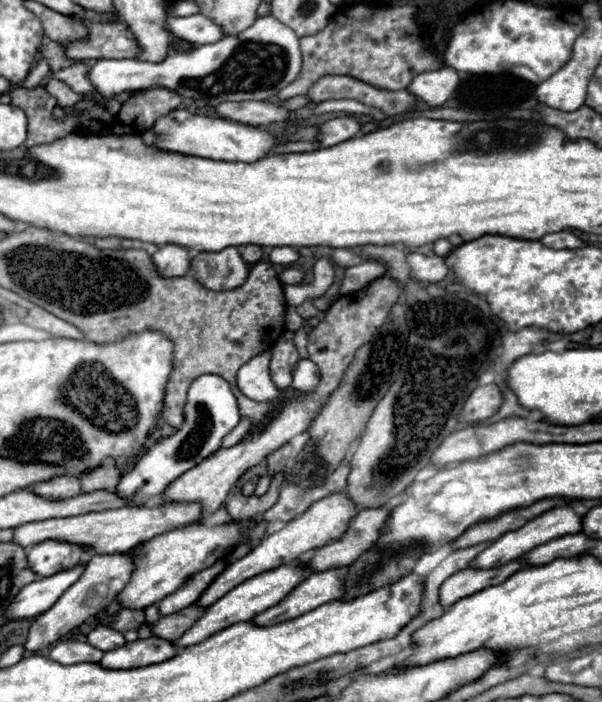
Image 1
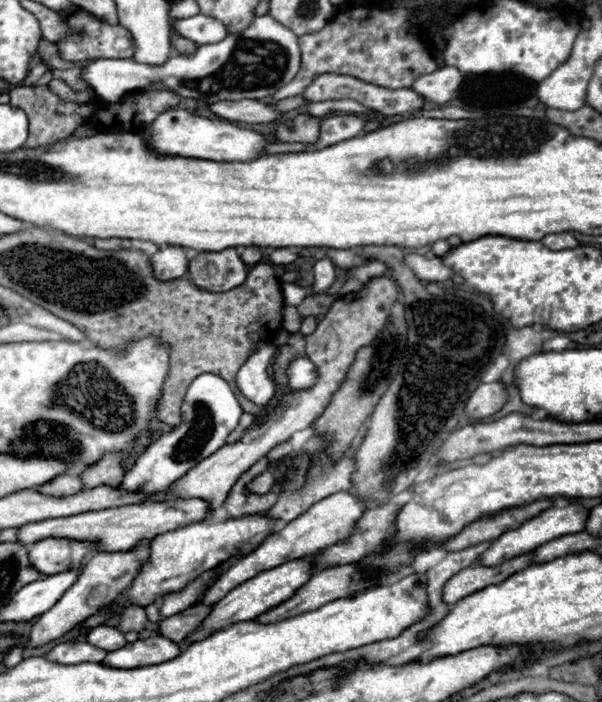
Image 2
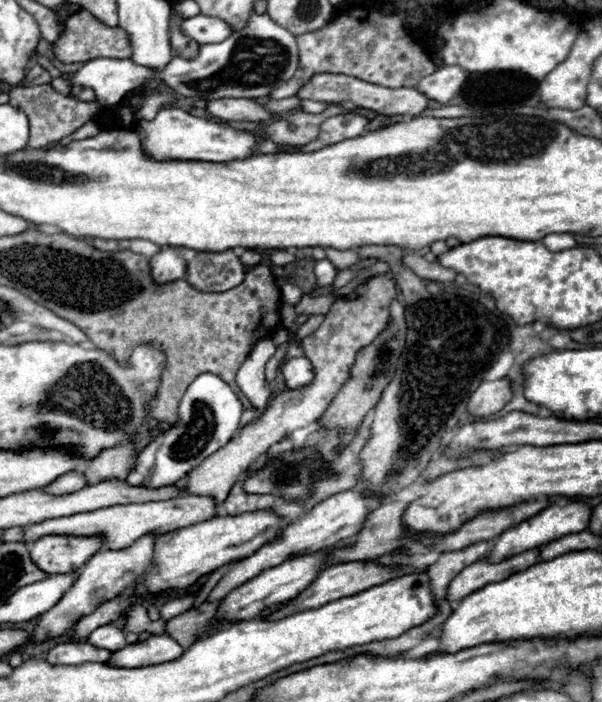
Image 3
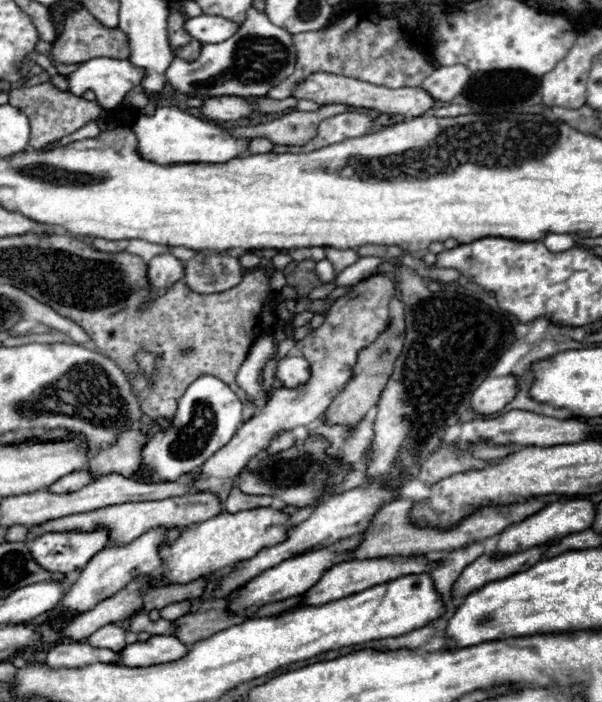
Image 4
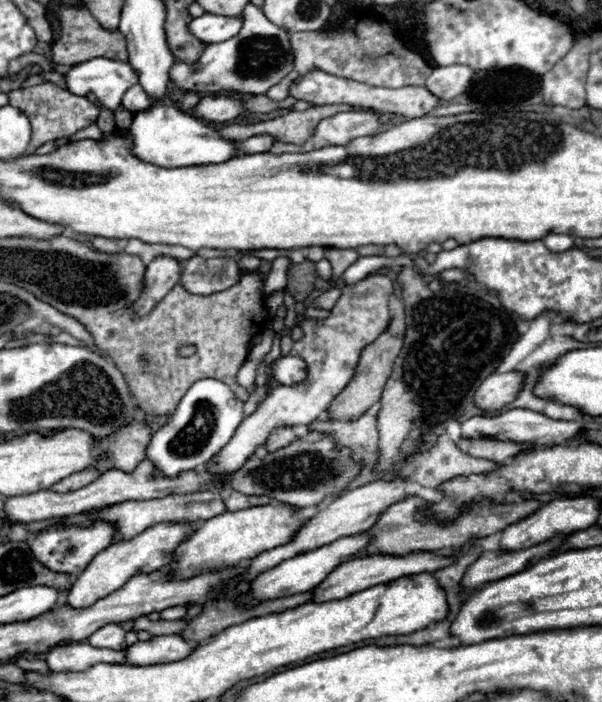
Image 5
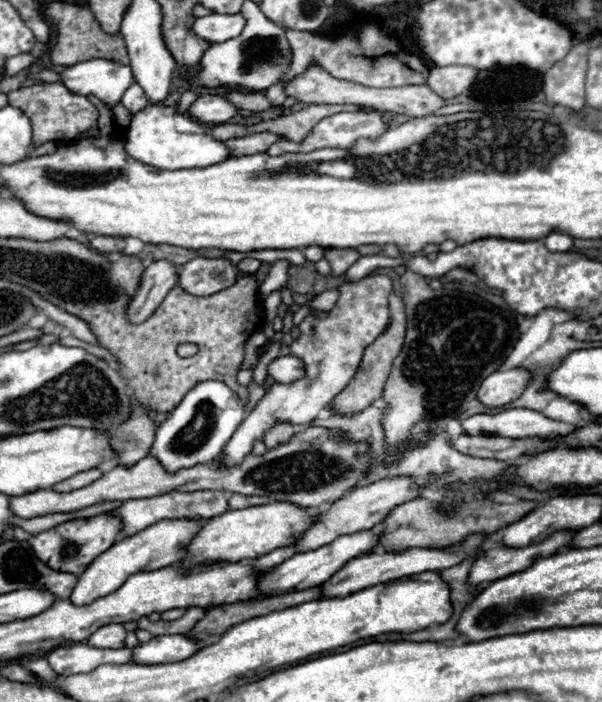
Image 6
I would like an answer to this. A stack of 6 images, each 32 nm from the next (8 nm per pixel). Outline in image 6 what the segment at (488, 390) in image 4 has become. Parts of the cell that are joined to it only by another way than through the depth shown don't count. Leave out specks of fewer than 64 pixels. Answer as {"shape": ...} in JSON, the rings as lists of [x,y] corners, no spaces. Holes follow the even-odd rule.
{"shape":[[[522,368],[496,370],[482,382],[476,398],[486,408],[502,408],[514,402],[524,392],[528,380],[530,380],[530,372]]]}

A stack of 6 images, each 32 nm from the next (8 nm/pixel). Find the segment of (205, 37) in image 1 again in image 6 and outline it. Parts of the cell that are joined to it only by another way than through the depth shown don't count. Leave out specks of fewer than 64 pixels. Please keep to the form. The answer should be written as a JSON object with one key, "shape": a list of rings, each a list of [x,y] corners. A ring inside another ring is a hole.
{"shape":[[[208,14],[202,18],[196,18],[192,30],[196,36],[200,36],[202,40],[210,42],[210,44],[218,44],[224,40],[230,40],[234,36],[238,36],[244,28],[246,20],[242,14]]]}

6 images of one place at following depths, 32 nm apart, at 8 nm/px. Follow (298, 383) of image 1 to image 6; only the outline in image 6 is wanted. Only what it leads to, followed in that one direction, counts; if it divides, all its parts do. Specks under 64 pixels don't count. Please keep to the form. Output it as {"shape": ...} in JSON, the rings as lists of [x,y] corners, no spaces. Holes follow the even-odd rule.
{"shape":[[[278,356],[270,366],[268,366],[268,376],[274,382],[282,382],[282,384],[290,384],[292,380],[300,380],[300,376],[304,376],[304,362],[296,356]]]}

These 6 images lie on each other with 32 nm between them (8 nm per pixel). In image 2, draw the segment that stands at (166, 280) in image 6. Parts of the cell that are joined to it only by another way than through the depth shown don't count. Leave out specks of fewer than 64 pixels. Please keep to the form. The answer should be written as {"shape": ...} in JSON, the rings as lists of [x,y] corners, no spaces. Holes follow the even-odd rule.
{"shape":[[[166,246],[152,256],[152,266],[154,266],[156,278],[174,280],[174,278],[182,278],[188,272],[188,258],[184,248]]]}

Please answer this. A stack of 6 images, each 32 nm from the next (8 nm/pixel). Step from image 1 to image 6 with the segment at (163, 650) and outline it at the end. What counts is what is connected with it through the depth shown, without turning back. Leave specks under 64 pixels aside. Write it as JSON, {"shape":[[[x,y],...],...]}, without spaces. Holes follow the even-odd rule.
{"shape":[[[182,634],[176,636],[154,636],[150,642],[138,644],[132,648],[134,664],[164,664],[164,662],[180,662],[192,656],[200,642],[192,642]]]}

